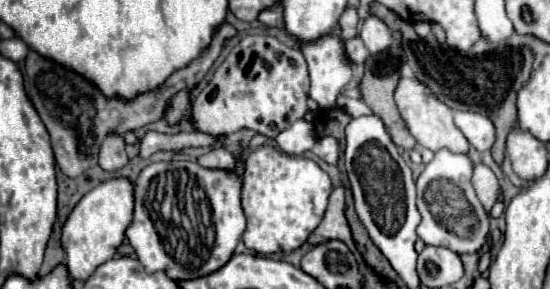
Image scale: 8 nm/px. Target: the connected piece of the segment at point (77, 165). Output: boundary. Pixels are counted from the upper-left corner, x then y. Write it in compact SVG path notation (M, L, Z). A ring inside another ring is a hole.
M223 23L219 27L221 31L215 31L208 51L203 51L195 61L191 61L187 67L183 67L179 73L175 71L163 85L159 85L153 91L139 93L133 101L121 101L119 97L105 97L87 77L39 55L37 51L29 51L25 71L27 71L27 81L29 81L29 95L31 101L43 119L49 135L51 135L51 145L55 153L55 161L59 169L67 177L79 177L87 169L97 165L97 147L101 145L101 139L109 135L109 131L117 131L119 135L125 135L129 129L139 129L147 123L153 123L163 117L165 103L181 89L181 87L191 87L203 79L203 75L213 67L224 46L224 41L237 34L235 27L229 23Z

